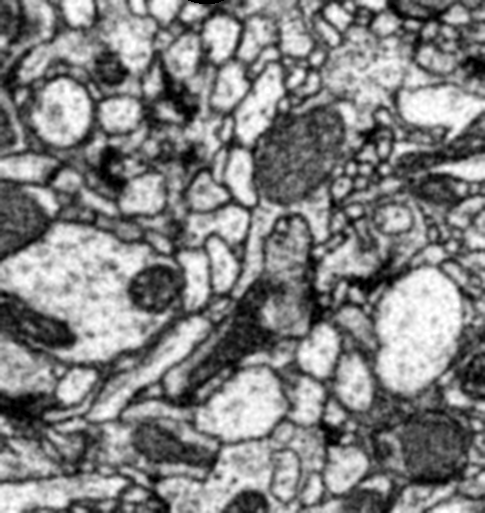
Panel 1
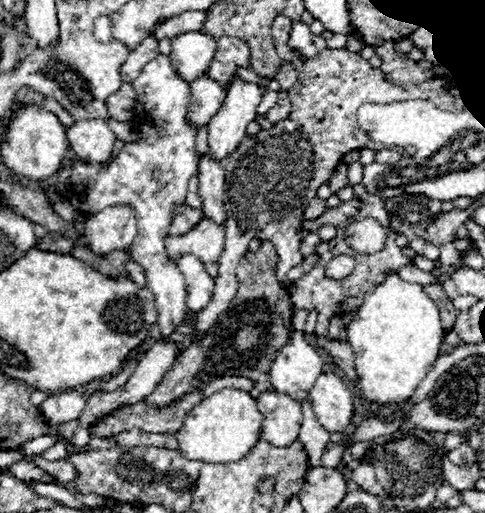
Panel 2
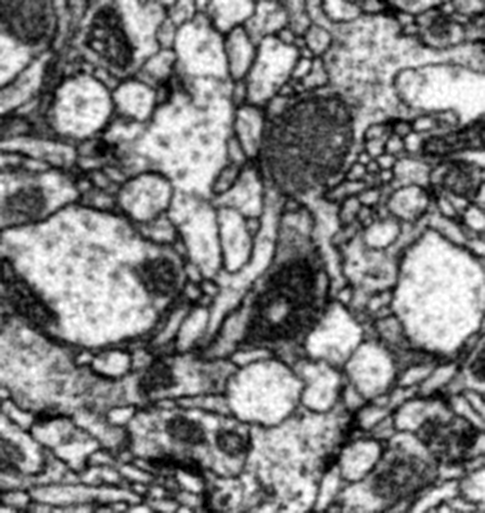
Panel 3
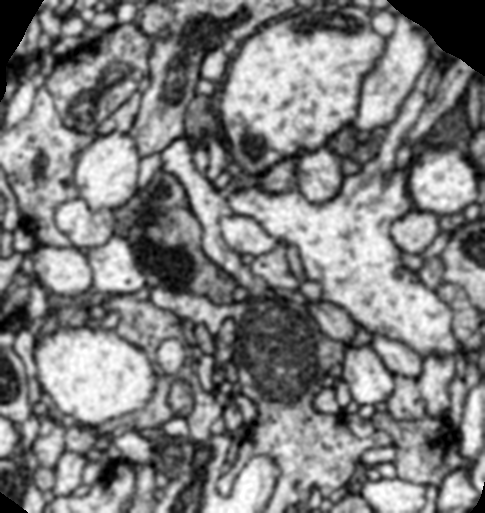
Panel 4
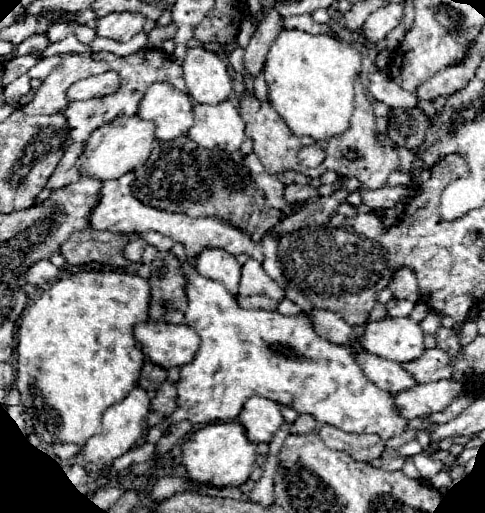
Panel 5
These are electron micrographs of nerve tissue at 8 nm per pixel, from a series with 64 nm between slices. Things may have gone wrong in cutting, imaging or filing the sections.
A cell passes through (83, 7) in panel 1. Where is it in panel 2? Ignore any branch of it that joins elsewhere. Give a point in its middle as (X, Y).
(42, 20)

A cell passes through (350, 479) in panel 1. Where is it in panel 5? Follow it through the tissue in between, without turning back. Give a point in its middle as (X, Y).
(121, 26)

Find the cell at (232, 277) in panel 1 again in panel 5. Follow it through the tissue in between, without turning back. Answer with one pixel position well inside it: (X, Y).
(220, 264)

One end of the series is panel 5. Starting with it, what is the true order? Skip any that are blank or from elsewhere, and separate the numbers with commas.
5, 4, 3, 2, 1

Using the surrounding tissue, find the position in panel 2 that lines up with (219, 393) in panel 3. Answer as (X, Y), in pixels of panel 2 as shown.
(173, 430)

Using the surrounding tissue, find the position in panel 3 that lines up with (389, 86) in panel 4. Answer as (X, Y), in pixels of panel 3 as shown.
(28, 194)

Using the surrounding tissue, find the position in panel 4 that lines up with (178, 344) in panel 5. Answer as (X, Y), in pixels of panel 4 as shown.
(316, 177)

